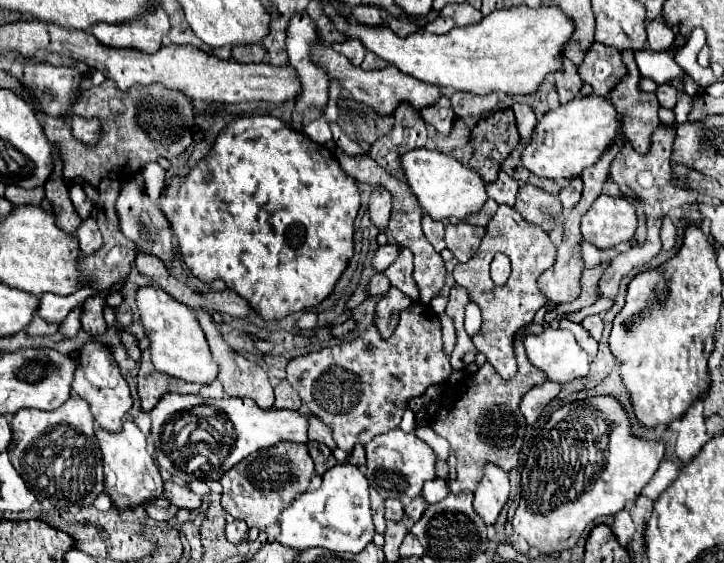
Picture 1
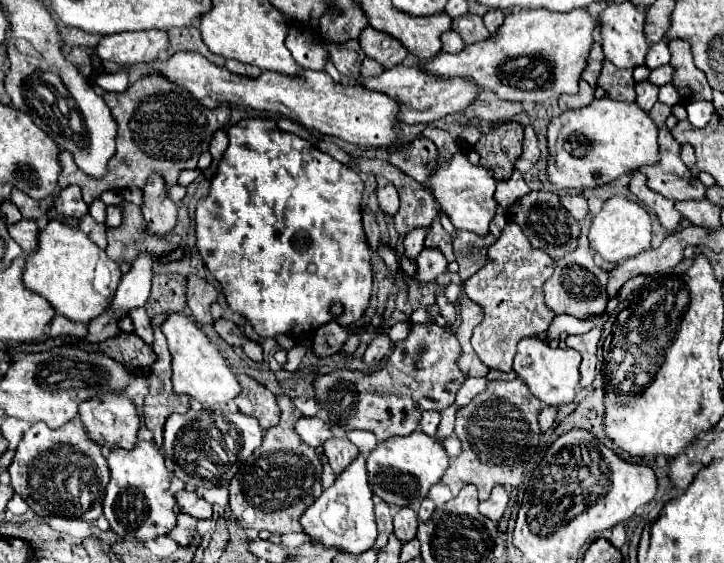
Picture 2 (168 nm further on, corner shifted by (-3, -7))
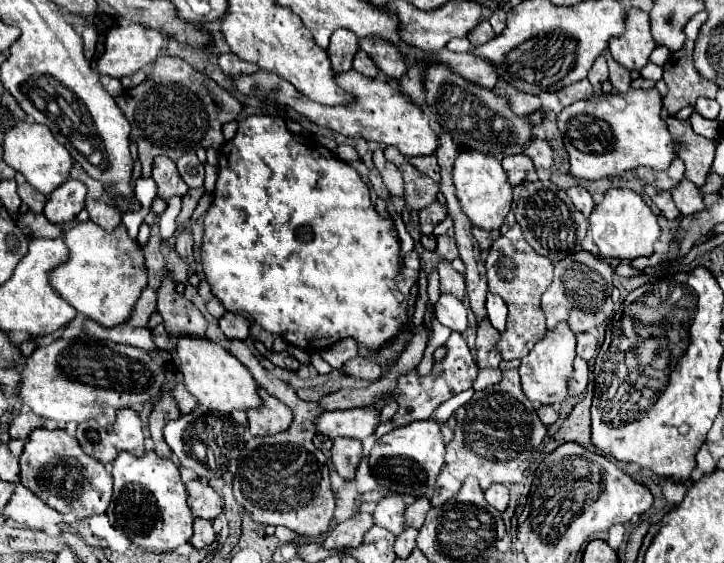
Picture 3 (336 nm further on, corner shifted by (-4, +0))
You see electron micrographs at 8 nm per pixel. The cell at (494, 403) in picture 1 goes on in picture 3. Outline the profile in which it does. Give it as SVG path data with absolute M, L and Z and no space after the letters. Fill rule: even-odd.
M517 369L503 371L499 383L475 391L469 403L457 409L455 435L447 443L447 467L459 481L469 475L477 477L481 489L487 489L491 483L519 483L523 471L529 467L533 451L543 443L545 433L547 427L521 391ZM529 413L535 413L535 417Z

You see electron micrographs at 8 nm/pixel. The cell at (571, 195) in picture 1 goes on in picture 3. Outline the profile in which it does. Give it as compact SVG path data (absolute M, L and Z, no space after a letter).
M575 185L575 187L569 187L567 189L567 195L569 195L569 199L573 201L573 205L585 215L585 217L589 217L589 213L593 211L593 199L591 199L591 195L589 195L589 191L587 189L583 189L583 187L579 187L579 185Z

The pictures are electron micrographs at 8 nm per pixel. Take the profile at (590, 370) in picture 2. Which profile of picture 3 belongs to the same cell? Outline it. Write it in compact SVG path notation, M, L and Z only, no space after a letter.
M577 357L573 365L575 365L575 373L573 373L571 383L569 383L569 395L581 395L589 383L589 375L591 375L589 361Z

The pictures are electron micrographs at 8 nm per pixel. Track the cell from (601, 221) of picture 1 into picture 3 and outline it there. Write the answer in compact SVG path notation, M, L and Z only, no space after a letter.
M607 189L605 199L595 205L593 213L589 215L589 229L593 235L595 245L599 247L599 255L605 259L637 259L637 257L649 257L653 255L653 243L659 239L659 225L655 213L649 209L649 205L631 189Z

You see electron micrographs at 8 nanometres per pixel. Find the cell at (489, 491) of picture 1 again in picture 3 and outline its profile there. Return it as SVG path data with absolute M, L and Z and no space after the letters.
M493 483L487 491L485 491L485 501L495 507L497 511L505 511L507 503L509 503L509 489L501 483Z

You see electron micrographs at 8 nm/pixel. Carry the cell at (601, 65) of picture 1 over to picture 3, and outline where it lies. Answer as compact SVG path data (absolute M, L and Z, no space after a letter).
M605 51L605 59L609 63L609 81L615 91L629 91L631 89L631 73L623 65L619 65L609 51Z

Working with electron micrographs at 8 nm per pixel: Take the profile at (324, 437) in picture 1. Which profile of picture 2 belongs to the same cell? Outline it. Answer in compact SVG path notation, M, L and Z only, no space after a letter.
M332 438L324 444L324 452L328 456L328 464L332 466L334 474L344 472L352 460L358 456L358 448L348 438Z

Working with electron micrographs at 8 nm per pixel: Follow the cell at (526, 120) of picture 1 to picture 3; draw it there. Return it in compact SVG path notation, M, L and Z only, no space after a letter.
M533 137L533 139L523 147L523 153L533 159L535 167L549 169L551 163L553 163L553 151L551 151L551 147L549 147L549 143L547 143L545 139Z

